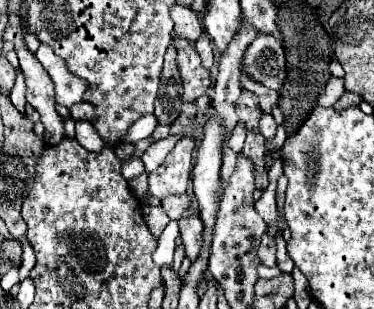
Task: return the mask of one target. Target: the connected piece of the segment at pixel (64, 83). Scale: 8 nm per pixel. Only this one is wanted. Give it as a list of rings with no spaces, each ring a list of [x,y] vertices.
[[[40,44],[36,58],[44,66],[44,70],[50,74],[54,88],[56,88],[56,102],[72,108],[78,102],[84,102],[84,94],[88,92],[88,84],[82,78],[76,78],[70,70],[68,64],[54,54],[50,46]]]

